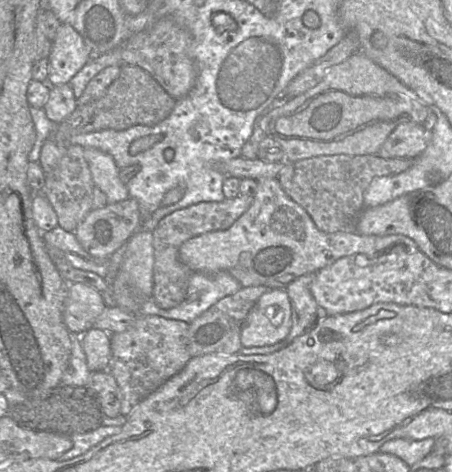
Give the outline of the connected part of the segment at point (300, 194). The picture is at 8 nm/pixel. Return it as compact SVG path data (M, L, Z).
M377 154L323 155L295 162L287 162L278 176L286 194L302 206L316 226L324 232L355 232L358 218L365 208L365 192L372 180L380 176L398 174L413 165L415 158L383 158Z

